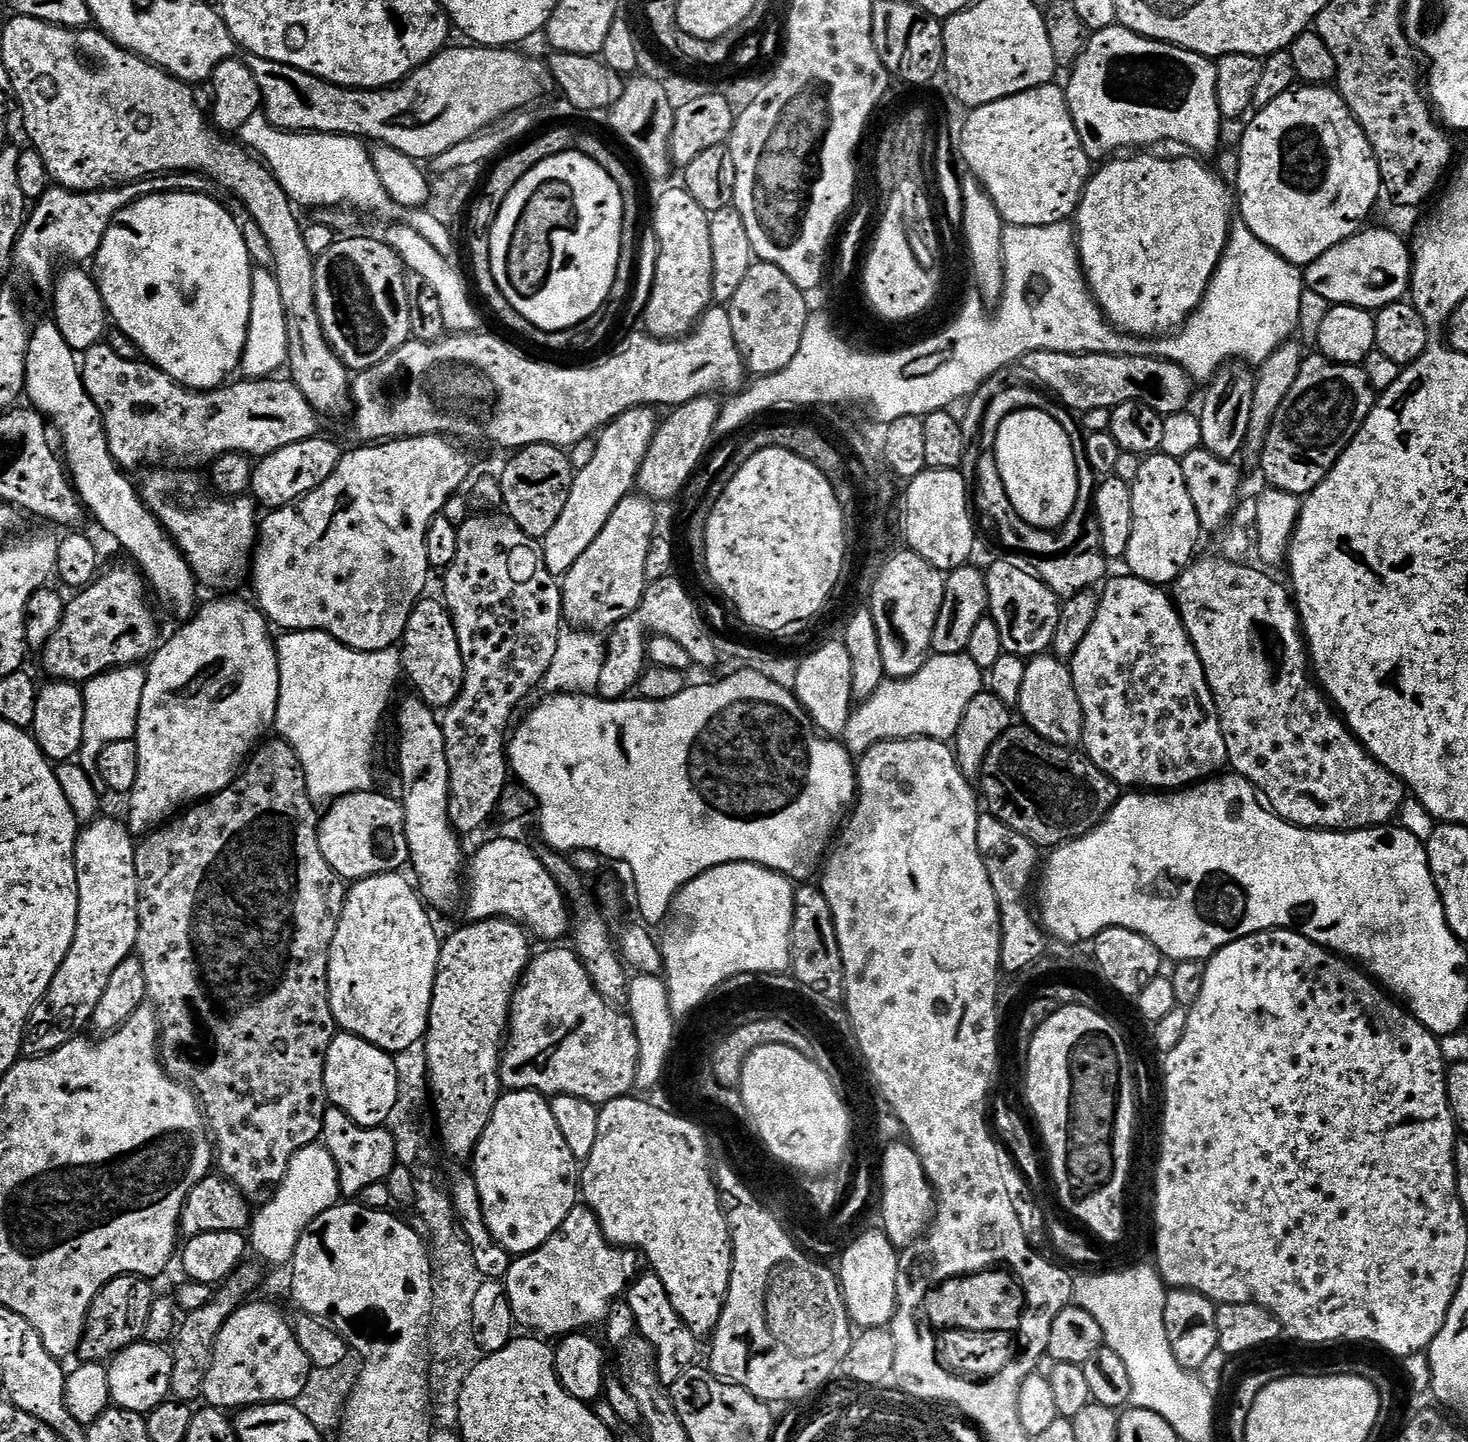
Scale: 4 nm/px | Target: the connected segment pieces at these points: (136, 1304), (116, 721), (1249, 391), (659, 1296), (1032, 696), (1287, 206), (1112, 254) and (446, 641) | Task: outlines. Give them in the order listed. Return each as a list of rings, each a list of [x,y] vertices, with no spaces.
[[[119,1276],[111,1280],[92,1299],[88,1321],[80,1333],[78,1356],[84,1362],[108,1362],[124,1348],[143,1341],[147,1319],[150,1318],[154,1299],[153,1281],[139,1276]]]
[[[129,666],[103,672],[83,685],[84,725],[78,763],[85,771],[95,773],[96,759],[100,757],[102,750],[106,750],[106,746],[110,746],[110,742],[122,742],[135,737],[142,706],[142,690],[146,686],[147,677],[147,671],[143,667]]]
[[[1229,362],[1212,377],[1207,385],[1208,393],[1204,396],[1204,405],[1198,409],[1198,417],[1201,422],[1202,446],[1210,454],[1214,454],[1223,460],[1235,461],[1239,452],[1245,451],[1250,430],[1250,406],[1254,406],[1254,386],[1256,377],[1253,369],[1243,362]]]
[[[651,1270],[645,1272],[645,1276],[640,1276],[637,1280],[635,1277],[629,1283],[626,1299],[630,1309],[634,1312],[637,1333],[661,1353],[672,1352],[665,1360],[663,1357],[660,1368],[660,1383],[671,1386],[674,1382],[678,1382],[680,1373],[687,1372],[697,1363],[698,1338],[692,1332],[686,1331],[684,1323],[678,1318],[678,1310],[674,1310],[674,1305],[670,1302],[670,1294],[666,1294],[666,1286],[662,1286],[662,1278],[658,1278]]]
[[[1041,654],[1026,662],[1024,680],[1017,704],[1023,723],[1051,744],[1075,747],[1083,741],[1084,715],[1074,686],[1071,667],[1059,657]]]
[[[1297,86],[1292,88],[1286,94],[1274,98],[1274,102],[1270,102],[1265,108],[1259,109],[1248,122],[1248,129],[1245,130],[1244,137],[1240,140],[1240,169],[1236,172],[1234,188],[1238,193],[1239,219],[1262,243],[1273,248],[1283,260],[1288,260],[1297,266],[1307,266],[1313,264],[1322,254],[1326,254],[1326,250],[1338,246],[1346,238],[1355,236],[1365,227],[1366,221],[1364,219],[1371,214],[1376,199],[1382,196],[1380,167],[1376,161],[1376,155],[1372,153],[1372,147],[1362,130],[1362,126],[1352,117],[1351,110],[1346,106],[1346,102],[1335,87]]]
[[[1128,154],[1125,160],[1112,158],[1101,163],[1100,168],[1091,173],[1088,184],[1080,199],[1080,207],[1077,208],[1074,217],[1074,228],[1078,233],[1078,247],[1080,250],[1080,263],[1084,269],[1088,287],[1092,289],[1092,296],[1103,309],[1109,323],[1119,331],[1137,338],[1159,338],[1165,334],[1171,334],[1188,321],[1192,311],[1202,302],[1202,298],[1208,289],[1208,283],[1212,281],[1212,275],[1216,273],[1216,267],[1220,259],[1224,257],[1224,247],[1228,245],[1230,233],[1234,227],[1234,196],[1230,191],[1230,184],[1223,180],[1212,168],[1203,164],[1203,159],[1184,156],[1181,160],[1167,160],[1164,156],[1144,156],[1148,154]]]
[[[423,597],[411,611],[404,637],[400,643],[401,669],[412,682],[420,699],[437,710],[442,710],[456,700],[465,682],[465,662],[458,646],[448,607],[439,599]]]

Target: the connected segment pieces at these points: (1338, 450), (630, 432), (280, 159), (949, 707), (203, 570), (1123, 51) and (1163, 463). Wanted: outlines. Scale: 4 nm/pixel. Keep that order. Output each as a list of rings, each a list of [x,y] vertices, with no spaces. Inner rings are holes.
[[[1319,354],[1309,355],[1302,370],[1298,370],[1298,378],[1294,381],[1290,394],[1286,394],[1286,402],[1278,406],[1278,414],[1274,414],[1274,422],[1264,439],[1264,449],[1258,457],[1260,468],[1269,480],[1267,483],[1279,492],[1289,492],[1301,498],[1307,496],[1326,479],[1346,446],[1350,446],[1358,430],[1362,430],[1377,399],[1377,393],[1373,392],[1363,367],[1339,364]]]
[[[652,406],[631,408],[623,412],[617,420],[607,424],[596,440],[597,449],[591,463],[587,463],[585,469],[573,475],[566,506],[558,522],[554,522],[550,534],[542,537],[546,568],[557,578],[562,578],[578,558],[586,554],[586,546],[590,546],[590,542],[594,542],[594,538],[602,534],[602,526],[610,522],[614,506],[618,506],[618,502],[625,500],[633,491],[636,476],[646,458],[646,450],[650,450],[650,442],[658,427],[656,412],[657,409]]]
[[[267,122],[260,123],[247,129],[247,143],[255,149],[259,159],[272,169],[272,175],[278,178],[286,194],[297,205],[305,204],[309,210],[341,206],[351,206],[356,210],[369,208],[384,216],[397,211],[397,204],[382,186],[371,151],[363,139],[321,132],[285,132]]]
[[[965,653],[929,655],[928,661],[913,676],[885,679],[878,690],[870,698],[859,701],[852,709],[852,716],[846,722],[846,730],[842,733],[842,743],[853,757],[859,758],[880,740],[905,740],[925,736],[931,740],[951,741],[955,737],[958,726],[962,722],[962,714],[966,714],[966,706],[974,702],[974,698],[985,687],[986,676],[976,665],[974,658]]]
[[[160,468],[152,472],[144,481],[139,481],[138,491],[145,506],[160,519],[161,524],[168,529],[168,535],[175,540],[180,547],[188,565],[192,567],[192,573],[197,581],[208,588],[225,588],[225,593],[236,594],[240,587],[245,587],[250,576],[250,565],[254,555],[254,549],[258,539],[258,505],[255,499],[247,495],[229,498],[217,494],[207,483],[204,484],[195,476],[192,470],[177,470],[172,468]]]
[[[1113,26],[1089,35],[1086,50],[1071,65],[1070,72],[1072,77],[1066,83],[1068,105],[1089,161],[1103,161],[1119,153],[1119,148],[1144,150],[1147,144],[1160,144],[1163,140],[1185,144],[1196,154],[1212,152],[1220,144],[1222,117],[1216,97],[1216,65],[1209,57],[1151,40],[1129,28]]]
[[[1149,454],[1140,461],[1138,478],[1134,481],[1134,530],[1130,534],[1130,546],[1126,546],[1124,560],[1127,571],[1151,584],[1171,585],[1197,555],[1196,543],[1202,537],[1198,514],[1194,514],[1194,502],[1190,502],[1190,490],[1186,490],[1186,478],[1182,478],[1180,460],[1163,454]]]

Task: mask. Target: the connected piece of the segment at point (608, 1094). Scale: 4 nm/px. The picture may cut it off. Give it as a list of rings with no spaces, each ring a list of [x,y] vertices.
[[[560,946],[549,947],[552,949],[541,956],[540,953],[533,955],[516,986],[512,1014],[508,1017],[508,1035],[500,1058],[500,1082],[505,1089],[514,1092],[541,1092],[549,1098],[573,1096],[603,1106],[629,1095],[636,1088],[638,1037],[629,1017],[595,989],[576,952],[568,946],[556,947]]]

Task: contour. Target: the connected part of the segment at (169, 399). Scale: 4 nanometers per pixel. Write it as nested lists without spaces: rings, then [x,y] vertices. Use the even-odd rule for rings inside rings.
[[[105,342],[90,346],[90,350],[82,353],[82,371],[86,390],[90,398],[94,398],[94,406],[98,406],[104,419],[110,454],[114,454],[117,464],[125,470],[133,470],[147,460],[158,460],[162,456],[177,460],[172,462],[180,466],[207,465],[231,452],[241,452],[249,458],[263,458],[274,450],[282,450],[282,446],[294,446],[294,442],[309,440],[321,431],[321,417],[310,406],[302,390],[298,390],[298,386],[288,378],[240,378],[237,384],[228,382],[211,390],[193,390],[143,359],[125,360],[114,354]]]

